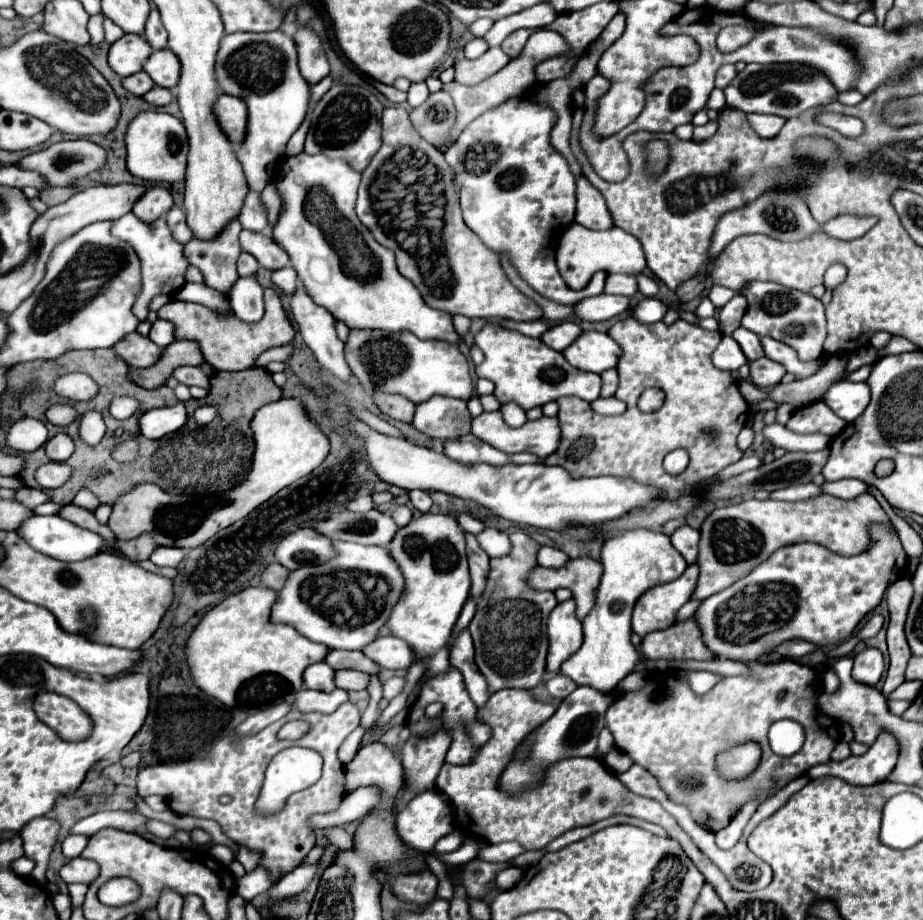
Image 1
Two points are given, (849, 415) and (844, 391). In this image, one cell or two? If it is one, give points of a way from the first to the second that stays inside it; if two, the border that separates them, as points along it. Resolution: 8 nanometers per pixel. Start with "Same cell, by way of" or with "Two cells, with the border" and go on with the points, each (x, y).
Same cell, by way of (848, 403)

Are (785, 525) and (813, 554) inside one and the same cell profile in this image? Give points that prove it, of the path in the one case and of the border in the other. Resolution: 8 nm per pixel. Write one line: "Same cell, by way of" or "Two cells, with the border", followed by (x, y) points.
Two cells, with the border (765, 561), (777, 549), (800, 542), (823, 545), (823, 547), (839, 555), (853, 555)

